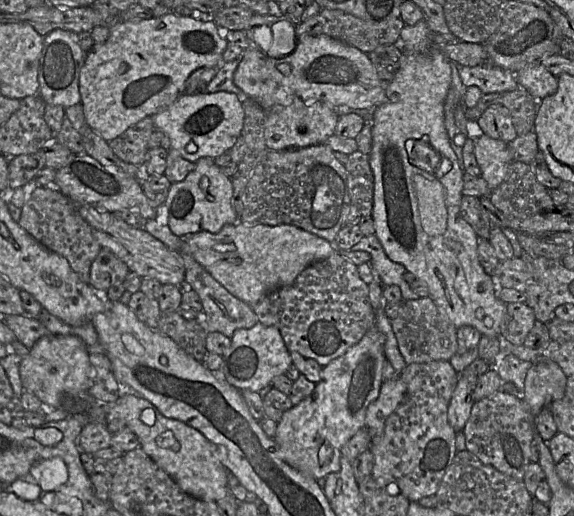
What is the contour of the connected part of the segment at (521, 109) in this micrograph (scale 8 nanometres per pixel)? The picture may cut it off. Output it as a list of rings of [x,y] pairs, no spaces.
[[[518,87],[510,92],[483,94],[475,107],[467,109],[466,117],[469,121],[477,121],[484,111],[493,105],[501,105],[509,110],[518,136],[533,131],[539,101],[526,90]]]

